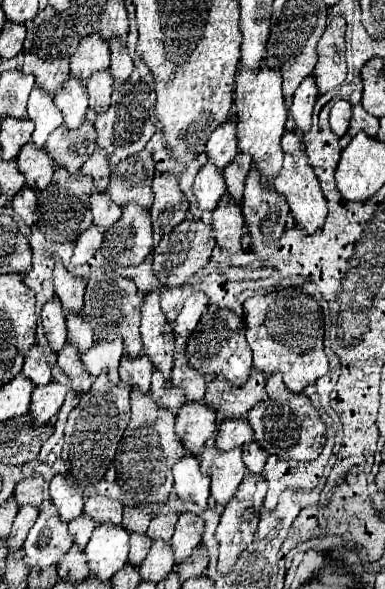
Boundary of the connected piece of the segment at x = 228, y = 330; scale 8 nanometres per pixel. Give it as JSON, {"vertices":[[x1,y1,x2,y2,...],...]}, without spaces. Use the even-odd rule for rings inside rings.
{"vertices":[[218,308,202,314,196,330,188,338,188,360,194,370,202,370,202,374,226,374,230,382,246,382,252,372,252,350,244,336,244,320,230,308]]}

